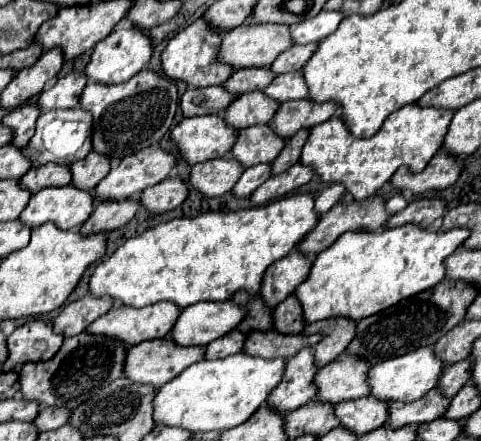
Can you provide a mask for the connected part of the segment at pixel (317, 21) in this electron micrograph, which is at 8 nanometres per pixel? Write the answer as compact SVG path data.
M320 11L318 17L312 17L308 21L302 21L300 25L290 27L290 37L294 45L308 45L308 43L318 43L330 33L336 31L338 23L344 19L342 13L338 11Z

